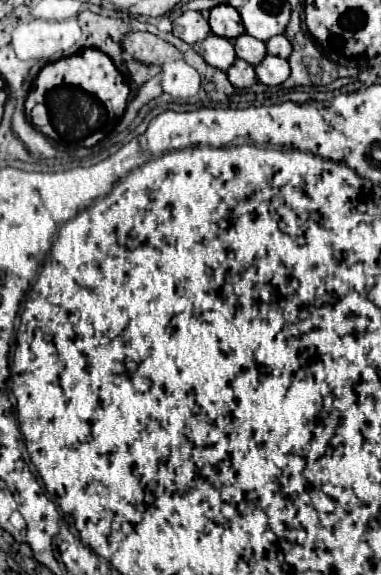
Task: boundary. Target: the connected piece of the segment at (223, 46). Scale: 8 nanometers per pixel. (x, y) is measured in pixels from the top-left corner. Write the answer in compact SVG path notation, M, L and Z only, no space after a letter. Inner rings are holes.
M210 34L200 46L198 46L200 56L214 68L218 70L228 70L232 66L232 62L236 60L236 52L234 52L234 44L228 38Z

